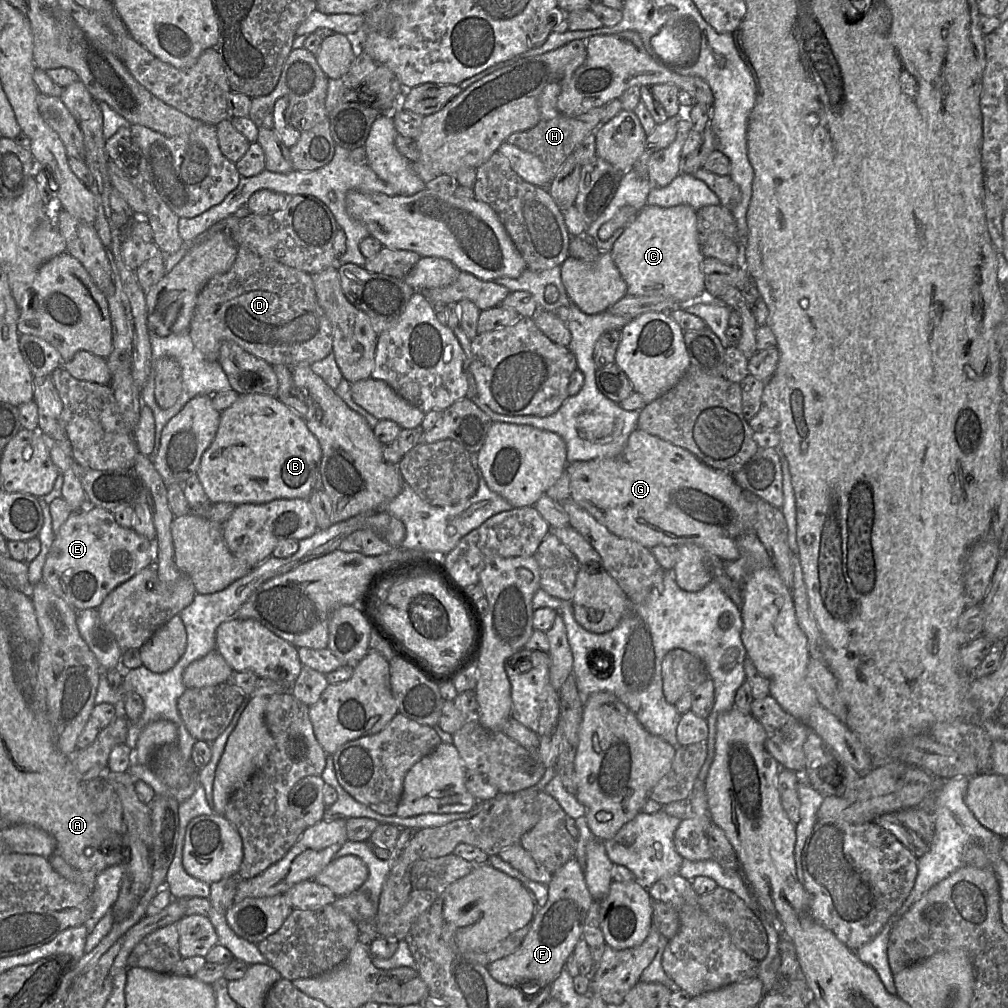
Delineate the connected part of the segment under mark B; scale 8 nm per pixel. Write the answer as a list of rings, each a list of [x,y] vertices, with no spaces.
[[[264,394],[240,395],[231,407],[221,412],[220,424],[217,433],[210,446],[203,453],[196,474],[207,497],[209,498],[209,501],[212,504],[230,502],[238,506],[245,503],[264,504],[276,499],[309,499],[312,493],[322,489],[320,474],[321,456],[321,447],[319,442],[307,428],[304,419],[297,416],[292,409],[283,404],[277,397]]]

